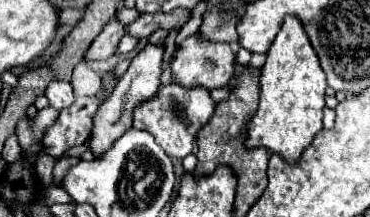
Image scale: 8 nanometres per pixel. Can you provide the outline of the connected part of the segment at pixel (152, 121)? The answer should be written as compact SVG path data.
M173 81L171 85L161 87L159 93L155 95L155 99L151 99L151 101L143 103L139 109L135 109L133 127L149 131L169 157L183 159L193 151L193 137L209 121L213 111L215 111L215 103L209 97L207 89L197 87L197 89L187 91Z

